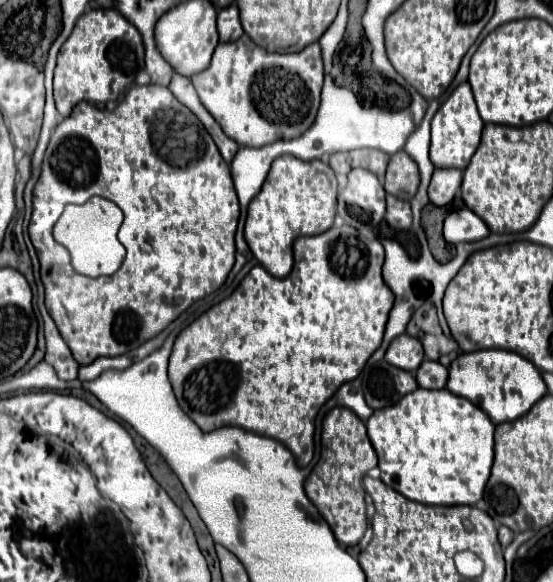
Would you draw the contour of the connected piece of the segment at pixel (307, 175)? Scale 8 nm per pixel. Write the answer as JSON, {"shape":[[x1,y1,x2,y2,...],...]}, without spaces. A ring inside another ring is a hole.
{"shape":[[280,156,262,184,262,190,248,206,244,238,256,260,276,278,292,270,292,242,298,236,320,234,332,226,336,214,338,182,332,168,322,160,302,162,294,156]]}

